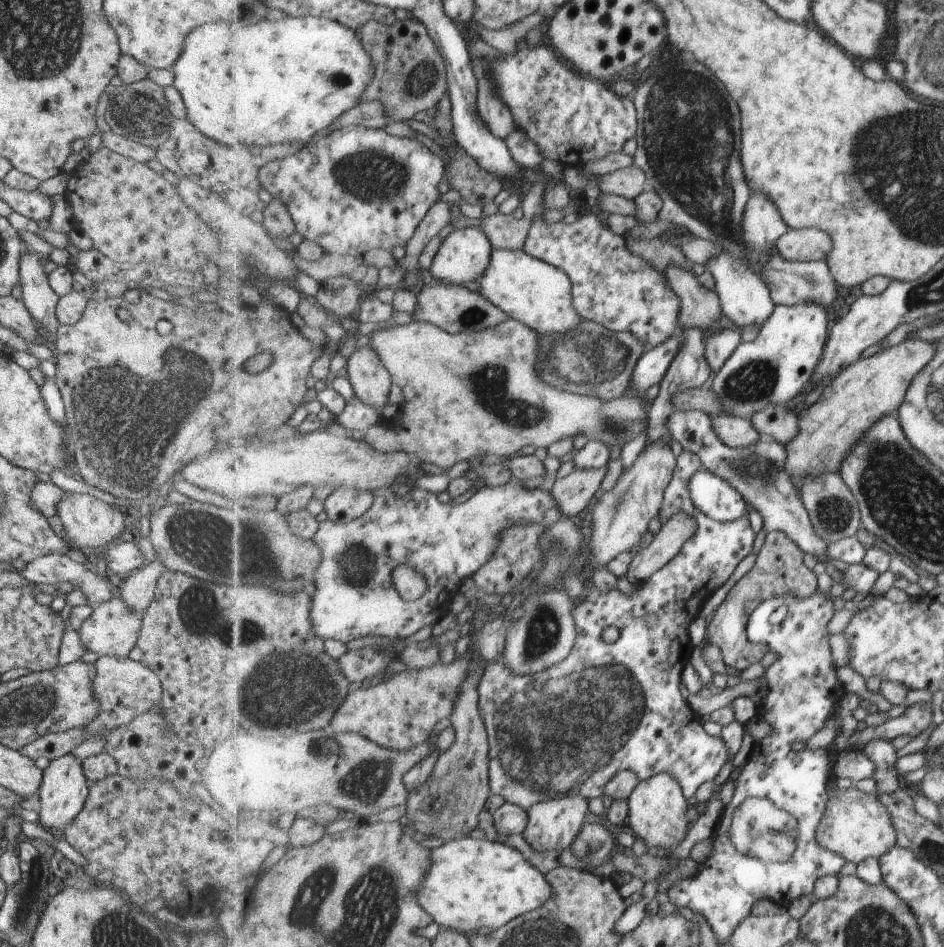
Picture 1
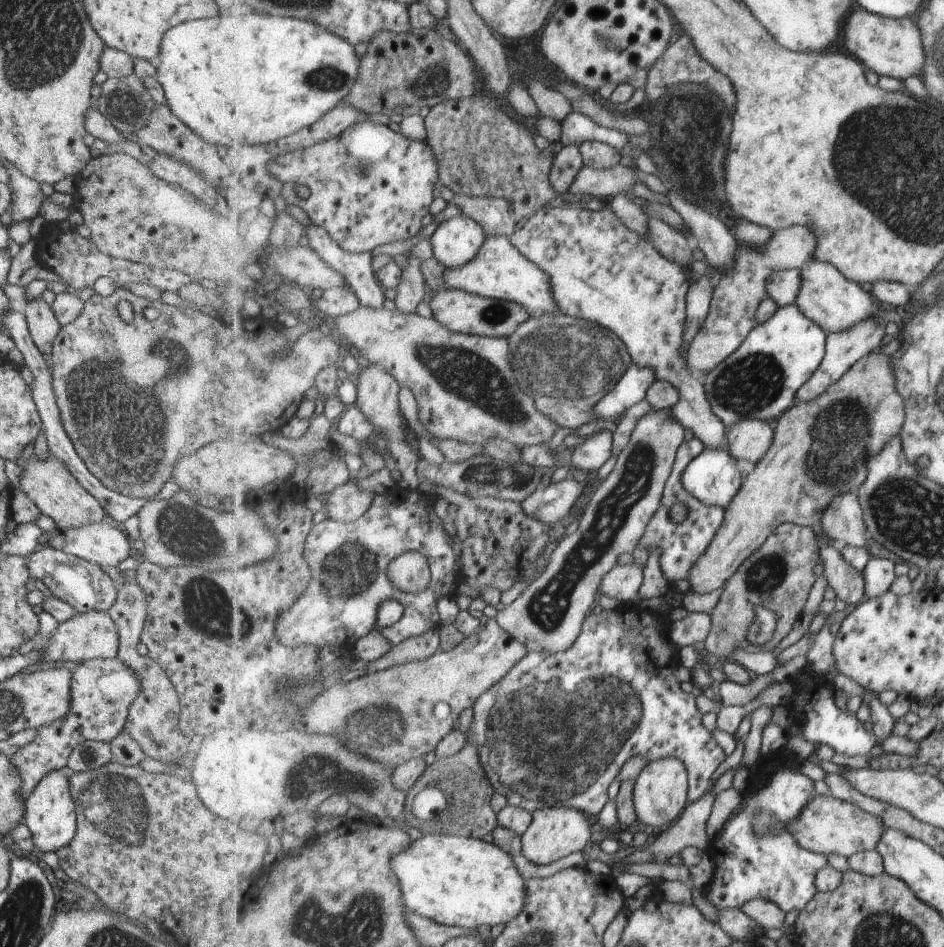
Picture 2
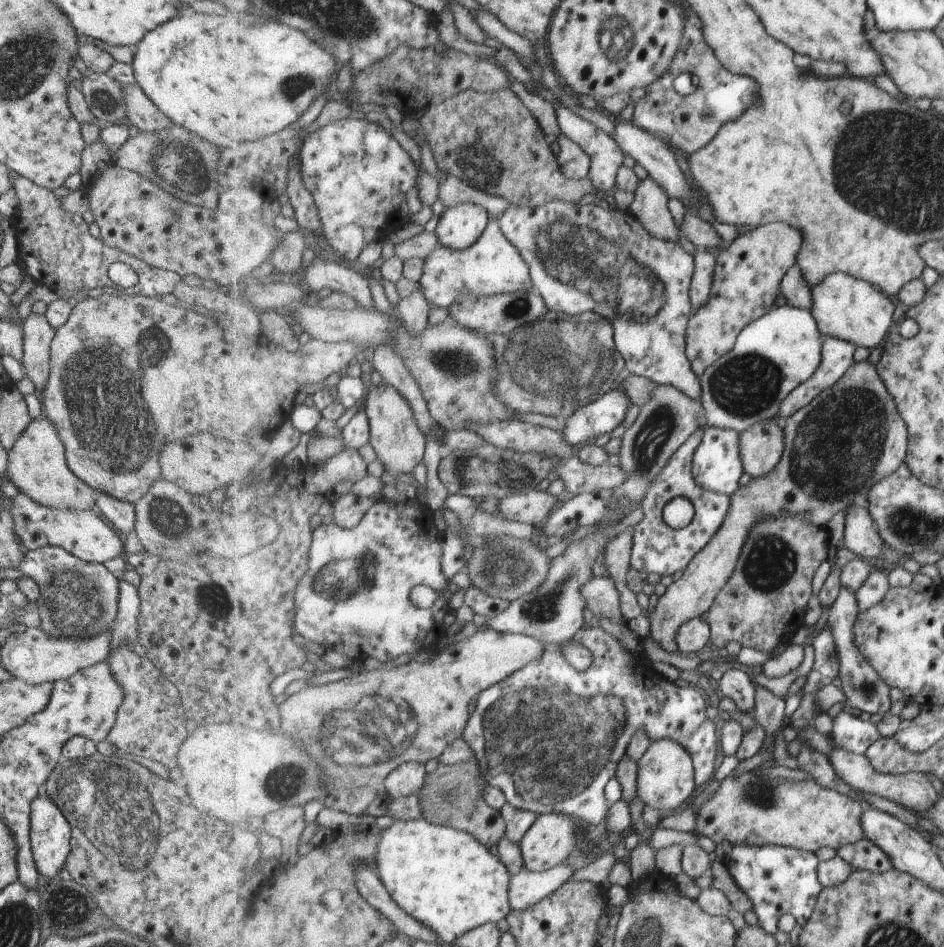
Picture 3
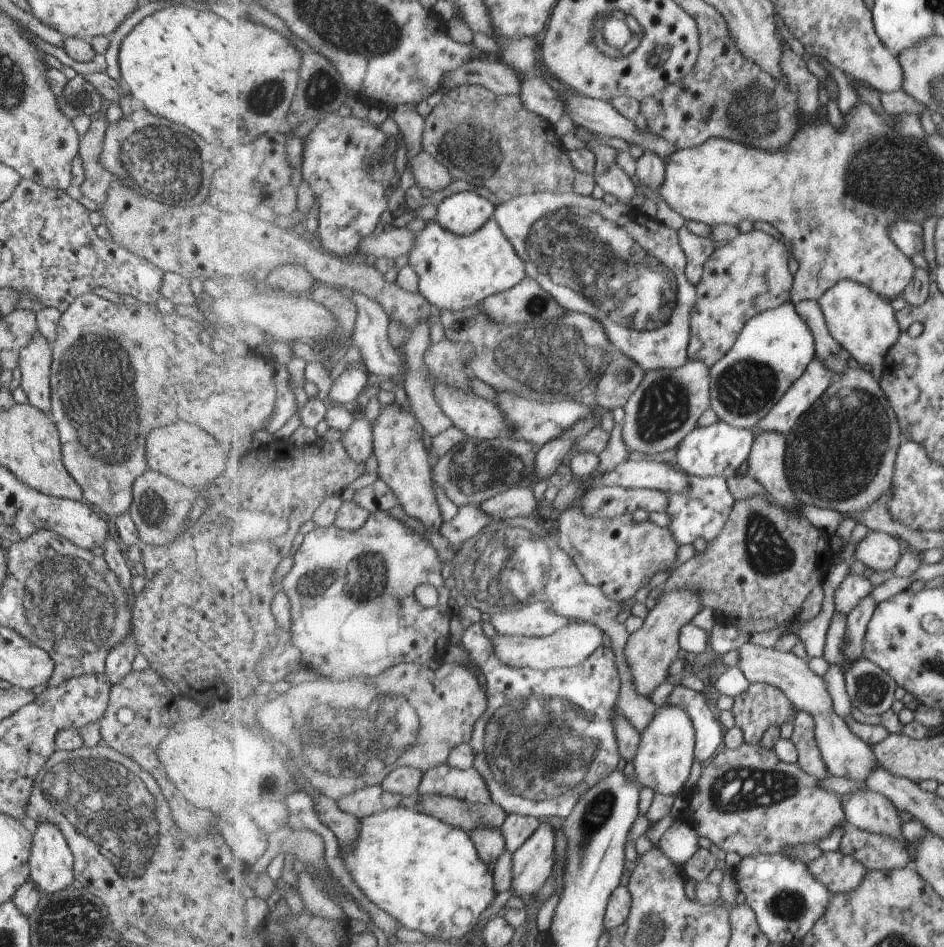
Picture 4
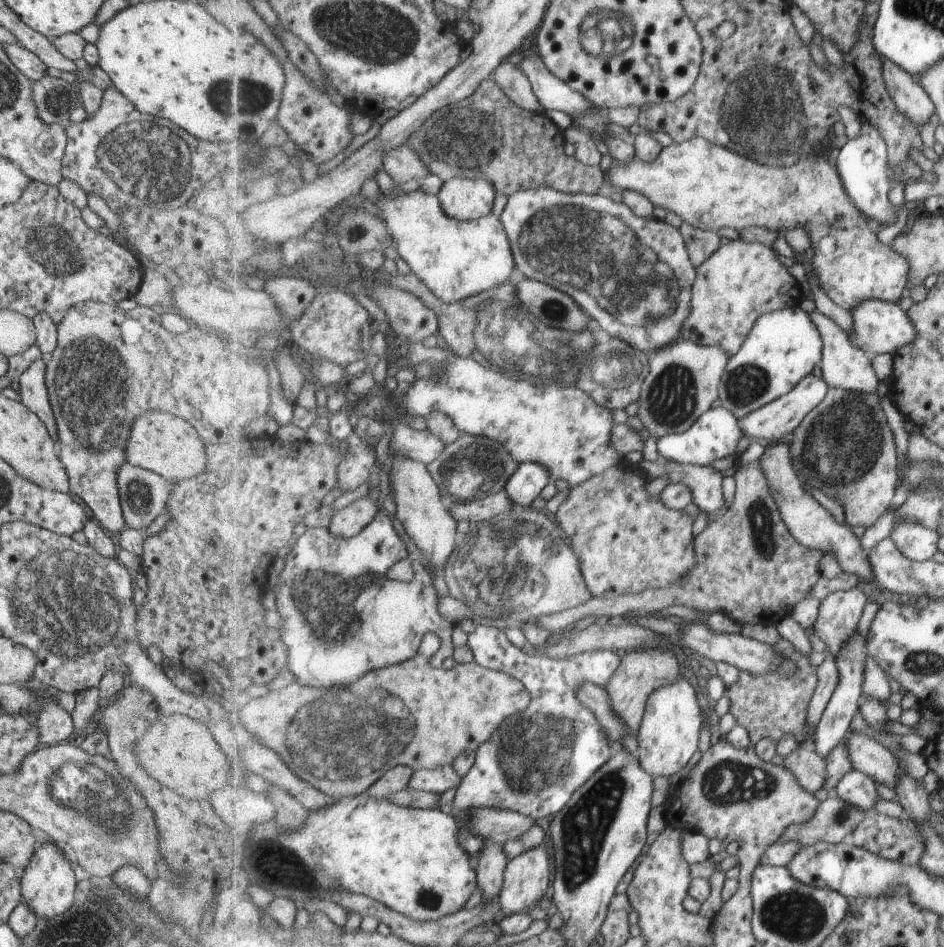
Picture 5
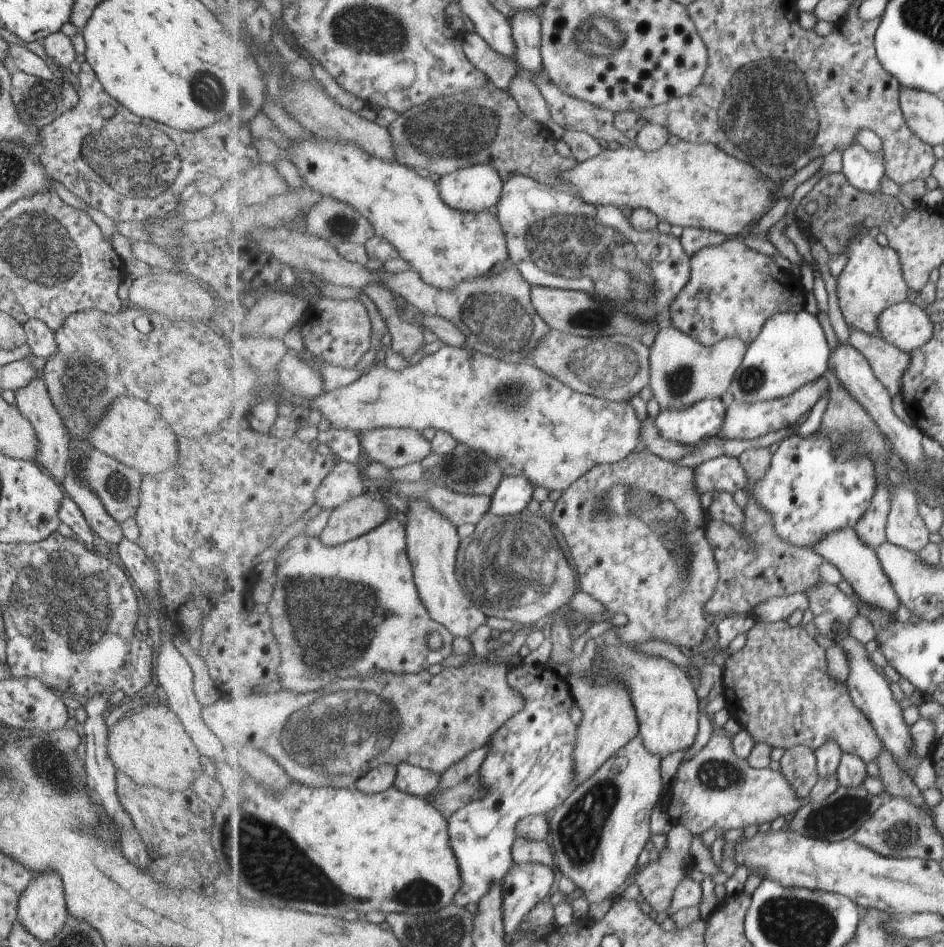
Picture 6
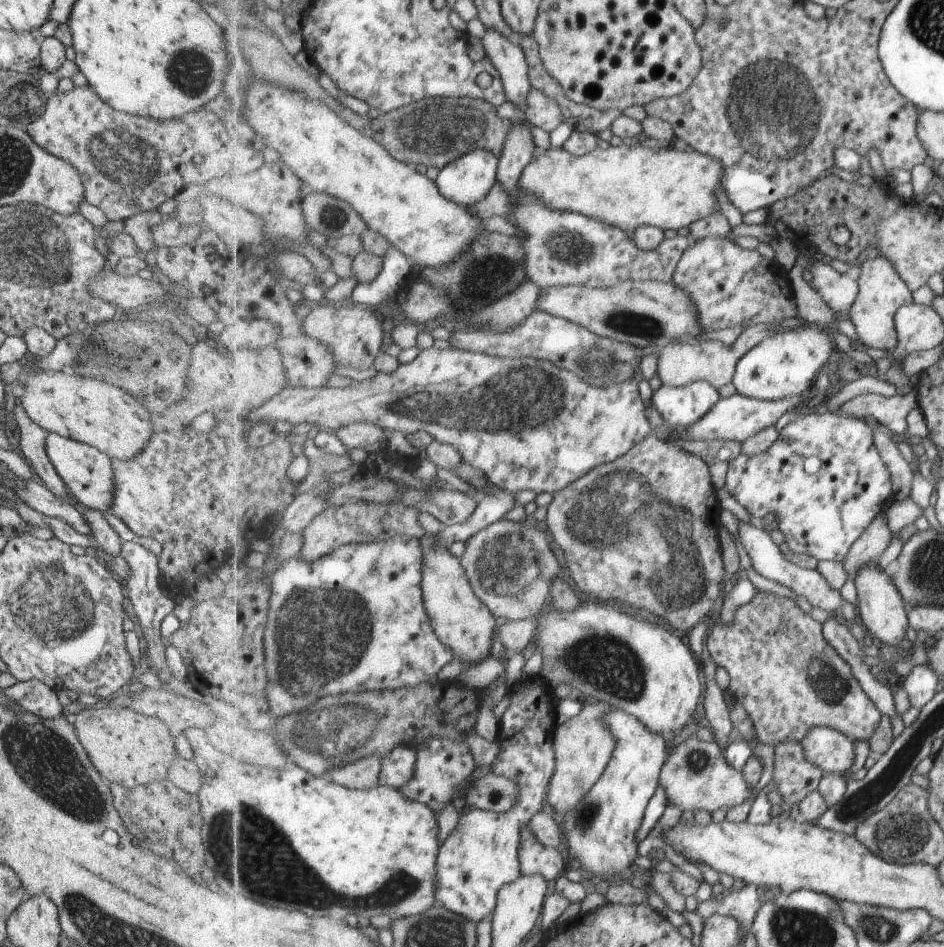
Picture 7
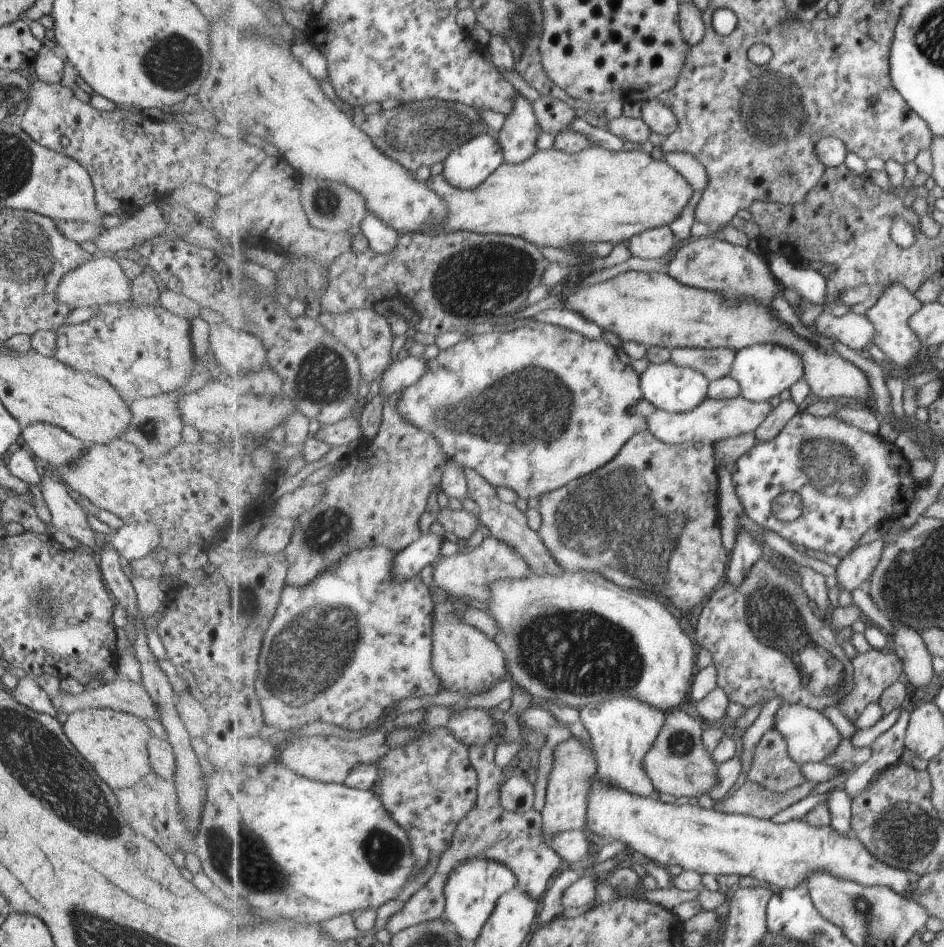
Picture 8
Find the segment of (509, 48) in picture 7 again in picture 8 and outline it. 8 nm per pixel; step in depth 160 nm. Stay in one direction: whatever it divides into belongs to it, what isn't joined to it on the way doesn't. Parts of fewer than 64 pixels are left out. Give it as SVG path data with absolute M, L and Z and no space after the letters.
M519 94L515 110L506 117L503 128L497 133L503 146L505 162L523 163L537 152L537 136L540 128L532 102Z

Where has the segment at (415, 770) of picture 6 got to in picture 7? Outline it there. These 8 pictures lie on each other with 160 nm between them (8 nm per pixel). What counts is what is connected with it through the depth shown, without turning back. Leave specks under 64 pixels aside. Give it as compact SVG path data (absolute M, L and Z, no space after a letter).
M399 746L382 761L383 769L379 776L380 786L401 789L415 774L417 751L415 748L408 746Z

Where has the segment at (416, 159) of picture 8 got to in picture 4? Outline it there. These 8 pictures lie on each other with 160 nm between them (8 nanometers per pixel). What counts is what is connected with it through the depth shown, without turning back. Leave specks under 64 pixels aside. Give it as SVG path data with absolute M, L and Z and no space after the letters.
M461 85L447 92L447 94L445 94L445 96L443 96L440 100L440 103L433 108L428 117L425 119L423 142L421 142L423 150L421 151L429 152L436 159L439 159L439 162L442 162L450 169L450 173L454 175L455 179L463 179L463 181L473 183L475 186L487 187L491 194L494 194L496 198L499 199L500 203L510 201L512 198L518 197L519 194L543 193L544 191L552 191L553 193L571 192L587 196L593 194L593 190L595 190L595 183L597 184L595 174L588 175L587 173L578 171L574 167L574 164L570 159L570 154L561 145L561 140L559 140L560 136L555 134L555 128L553 128L553 125L554 124L551 121L548 121L542 116L527 110L521 94L498 95L485 87L482 87L481 85Z

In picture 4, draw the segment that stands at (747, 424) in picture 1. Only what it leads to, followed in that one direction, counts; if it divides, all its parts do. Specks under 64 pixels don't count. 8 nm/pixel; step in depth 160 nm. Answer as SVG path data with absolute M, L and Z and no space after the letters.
M775 431L756 432L748 458L749 472L772 494L777 505L800 517L798 504L803 502L786 478L786 437Z

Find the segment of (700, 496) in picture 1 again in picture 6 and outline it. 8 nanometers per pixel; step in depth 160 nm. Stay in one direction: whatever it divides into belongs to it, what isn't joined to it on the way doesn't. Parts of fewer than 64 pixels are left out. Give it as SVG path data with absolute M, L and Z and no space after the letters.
M707 398L681 410L660 410L656 418L657 430L663 438L697 446L717 437L725 418L727 406L721 398Z

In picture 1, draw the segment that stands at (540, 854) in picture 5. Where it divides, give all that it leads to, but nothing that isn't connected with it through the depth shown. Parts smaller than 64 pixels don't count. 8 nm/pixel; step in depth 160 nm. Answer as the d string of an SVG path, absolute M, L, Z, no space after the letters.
M580 794L563 795L563 798L547 799L547 802L538 798L532 804L534 808L527 811L530 821L521 836L535 851L560 851L562 848L572 846L572 842L583 828L585 816L590 812L589 800Z

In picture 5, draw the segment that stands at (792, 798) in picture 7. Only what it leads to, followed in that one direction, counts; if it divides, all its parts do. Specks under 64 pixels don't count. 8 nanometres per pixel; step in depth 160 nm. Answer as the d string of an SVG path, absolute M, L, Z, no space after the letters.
M813 742L798 746L785 757L784 765L797 776L807 792L813 794L825 786L826 760L816 752Z

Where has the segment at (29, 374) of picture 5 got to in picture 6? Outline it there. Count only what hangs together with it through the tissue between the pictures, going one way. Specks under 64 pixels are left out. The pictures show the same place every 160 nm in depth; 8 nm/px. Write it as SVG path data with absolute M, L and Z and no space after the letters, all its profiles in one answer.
M35 377L29 384L19 388L14 393L15 407L21 415L29 420L35 432L35 442L37 442L37 452L35 452L35 463L42 471L53 479L53 482L60 484L67 470L67 458L69 456L69 436L66 427L63 426L56 409L52 406L44 382Z

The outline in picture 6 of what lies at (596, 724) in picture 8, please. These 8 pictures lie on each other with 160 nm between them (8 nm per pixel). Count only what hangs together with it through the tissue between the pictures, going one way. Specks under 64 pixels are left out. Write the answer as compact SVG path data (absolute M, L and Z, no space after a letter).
M637 734L593 778L585 780L552 817L550 833L558 871L583 890L588 904L612 901L637 868L637 860L652 836L651 820L663 790L662 759Z

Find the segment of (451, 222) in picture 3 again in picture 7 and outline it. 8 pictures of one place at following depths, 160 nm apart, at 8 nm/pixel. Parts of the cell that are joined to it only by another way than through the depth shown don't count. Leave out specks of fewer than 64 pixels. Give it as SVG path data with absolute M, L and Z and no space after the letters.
M478 149L445 166L436 178L442 194L460 206L474 207L498 180L499 159L491 150Z

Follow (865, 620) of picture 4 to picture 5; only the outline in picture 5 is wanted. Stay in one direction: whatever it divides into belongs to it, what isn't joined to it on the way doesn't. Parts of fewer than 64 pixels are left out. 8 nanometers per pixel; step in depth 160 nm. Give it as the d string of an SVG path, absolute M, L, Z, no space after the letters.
M857 628L857 634L851 636L851 642L845 644L845 648L841 650L839 658L837 658L837 666L841 670L841 680L839 680L839 686L833 698L829 702L825 713L823 714L815 740L813 742L816 747L816 752L824 759L831 754L839 742L843 742L851 728L851 721L855 715L858 714L860 701L862 700L863 684L865 681L865 662L867 662L868 648L865 638L859 634Z

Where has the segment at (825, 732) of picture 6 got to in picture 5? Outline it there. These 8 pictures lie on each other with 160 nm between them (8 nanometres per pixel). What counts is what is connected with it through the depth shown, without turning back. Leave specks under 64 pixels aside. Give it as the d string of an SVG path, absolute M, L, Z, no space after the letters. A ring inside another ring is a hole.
M781 638L773 644L775 652L783 660L791 660L795 670L791 674L785 674L781 668L775 672L767 672L761 676L754 676L740 670L739 680L729 686L725 695L731 700L730 713L737 720L738 725L742 725L749 730L753 745L762 742L763 738L773 738L775 742L785 736L793 736L798 746L811 743L814 738L809 734L809 724L805 723L807 718L807 706L811 702L811 696L815 694L817 688L817 666L812 666L807 654L801 654L795 650L795 646ZM850 730L845 746L856 770L869 774L875 782L894 788L899 781L899 765L895 756L872 737Z

